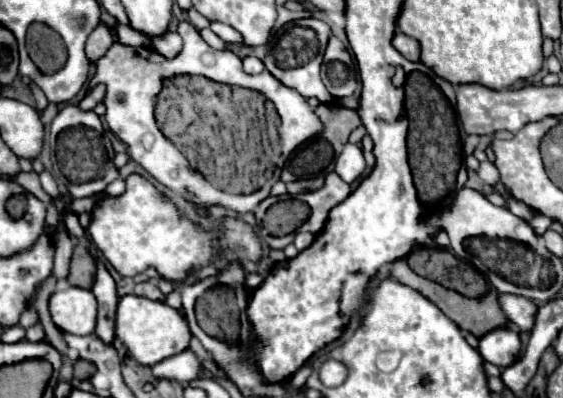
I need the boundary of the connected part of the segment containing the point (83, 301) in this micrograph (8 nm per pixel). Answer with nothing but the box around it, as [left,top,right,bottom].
[49,285,97,335]

